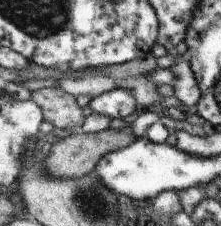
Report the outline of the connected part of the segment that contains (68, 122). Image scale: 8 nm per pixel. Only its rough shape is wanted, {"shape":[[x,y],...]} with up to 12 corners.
{"shape":[[61,88],[32,92],[54,128],[81,130],[86,117]]}

